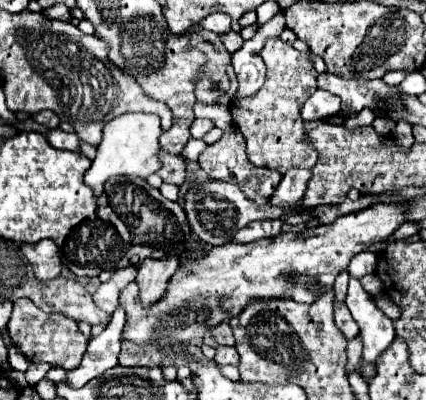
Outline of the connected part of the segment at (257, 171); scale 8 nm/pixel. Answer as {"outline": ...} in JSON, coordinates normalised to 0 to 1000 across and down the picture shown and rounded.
{"outline":[[[559,323],[526,328],[526,338],[502,363],[488,363],[488,373],[469,388],[465,408],[488,433],[488,443],[554,458],[568,473],[568,483],[582,498],[601,503],[606,513],[620,513],[620,508],[634,503],[643,473],[653,468],[653,458],[662,448],[662,438],[653,428],[638,428],[638,423],[624,423],[624,418],[601,418],[601,413],[592,413],[582,403],[582,393],[577,393],[577,358],[573,358],[568,333],[559,333]]]}

